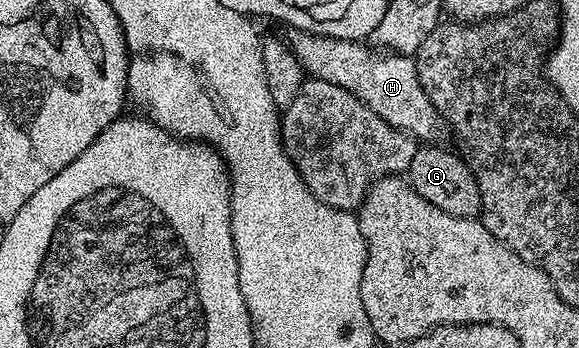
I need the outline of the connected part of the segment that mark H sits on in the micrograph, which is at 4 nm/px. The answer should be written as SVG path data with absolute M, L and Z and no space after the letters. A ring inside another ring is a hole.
M291 29L285 41L293 55L300 61L308 78L337 83L345 87L349 95L355 95L385 123L397 127L402 133L427 143L438 129L441 129L439 112L429 103L429 95L417 79L417 67L414 56L405 53L380 51L370 44L357 41L338 41L335 37L317 37L304 29ZM368 45L368 46L367 46Z

